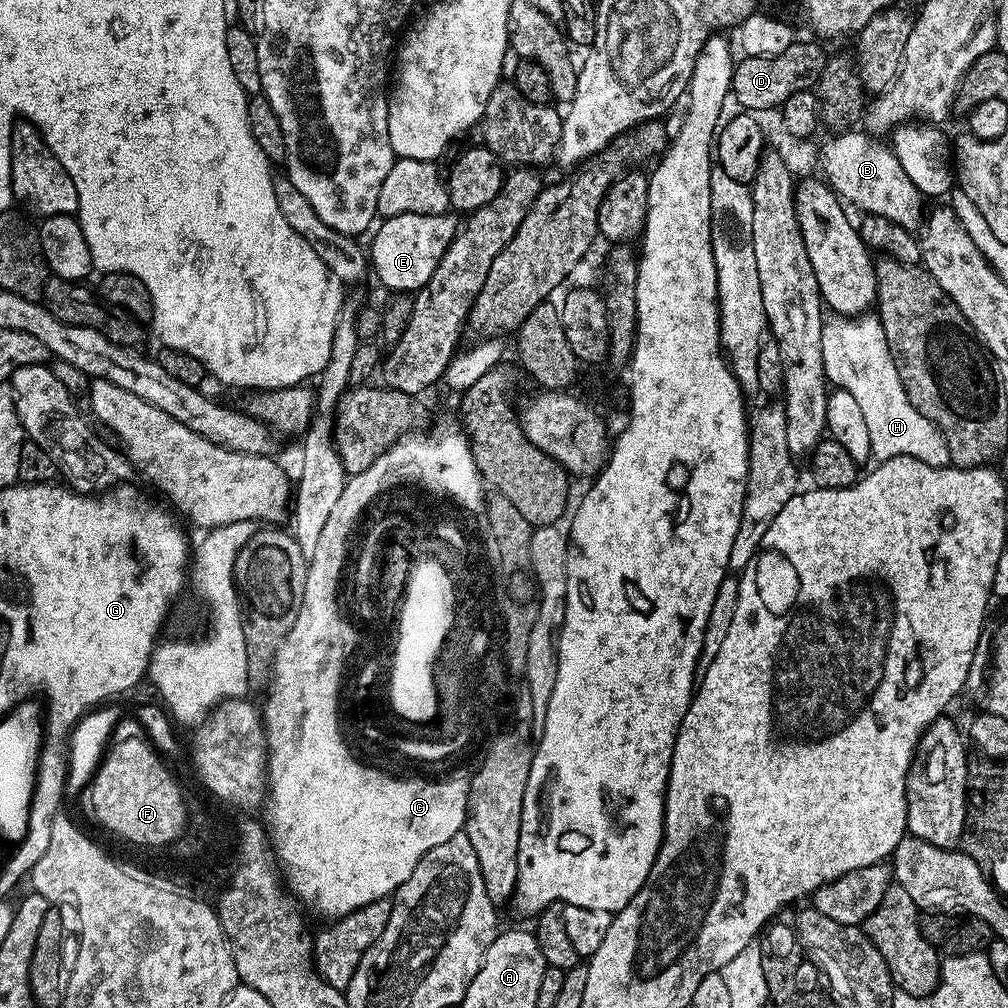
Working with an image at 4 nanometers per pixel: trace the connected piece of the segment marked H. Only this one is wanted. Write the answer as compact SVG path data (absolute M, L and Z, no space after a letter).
M837 315L829 319L822 330L822 362L829 385L850 393L862 409L866 426L870 430L872 456L877 461L889 460L895 456L909 456L918 458L918 462L926 462L930 468L942 468L949 463L948 447L943 434L912 405L902 386L902 378L898 378L898 370L894 366L890 346L886 346L886 334L880 325L879 315Z

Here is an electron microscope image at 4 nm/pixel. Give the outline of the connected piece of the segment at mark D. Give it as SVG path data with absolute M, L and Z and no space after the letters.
M792 43L782 54L774 58L754 58L744 56L735 61L732 69L731 95L736 96L741 109L753 114L761 114L767 108L779 109L790 98L790 94L798 94L815 89L822 70L826 66L828 56L816 44Z

